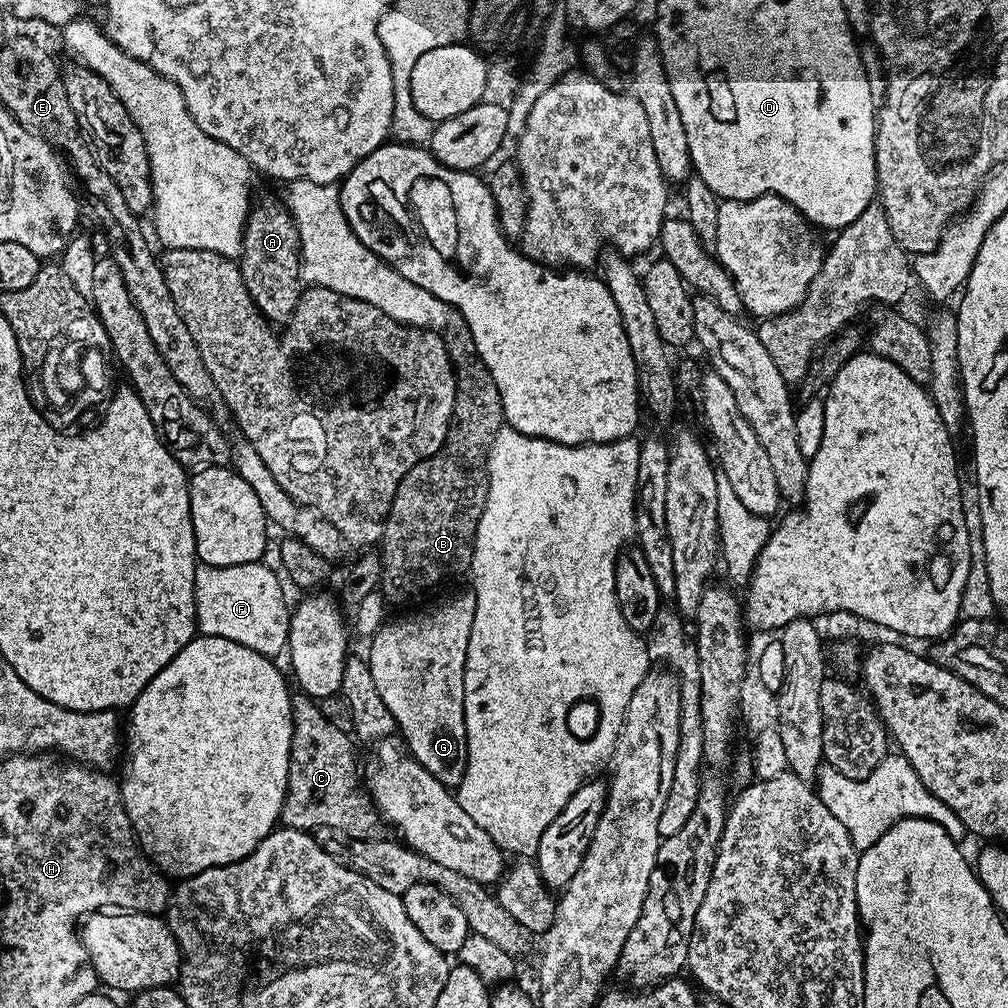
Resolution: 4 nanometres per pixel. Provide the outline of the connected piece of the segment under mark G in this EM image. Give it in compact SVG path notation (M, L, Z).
M465 590L429 612L389 619L372 635L366 651L374 686L394 714L407 751L449 790L461 787L468 765L464 679L475 609L476 593Z

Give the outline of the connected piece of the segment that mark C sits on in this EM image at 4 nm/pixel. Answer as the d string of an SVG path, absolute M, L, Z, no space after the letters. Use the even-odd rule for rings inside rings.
M297 691L292 698L292 749L290 750L290 762L288 763L288 789L286 790L286 798L284 805L280 811L280 824L286 828L303 828L305 830L317 830L316 828L333 828L336 832L348 836L349 841L354 840L382 840L389 835L390 828L383 816L380 814L376 803L372 801L368 795L367 787L362 786L362 768L360 772L360 764L356 761L356 748L352 745L353 737L343 732L341 725L335 720L324 716L324 709L313 697L307 696L305 692Z

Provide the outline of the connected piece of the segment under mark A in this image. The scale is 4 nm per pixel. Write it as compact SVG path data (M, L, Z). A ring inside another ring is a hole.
M283 203L258 204L249 211L244 226L240 273L246 282L246 290L252 295L252 301L264 319L273 325L284 326L295 314L302 295L300 231L296 228L292 213Z

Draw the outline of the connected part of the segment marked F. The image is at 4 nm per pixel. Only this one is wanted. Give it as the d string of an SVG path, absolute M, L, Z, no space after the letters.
M257 562L255 564L243 564L242 566L210 566L209 564L200 564L196 569L196 577L194 578L194 590L196 591L196 626L203 635L221 636L222 638L230 638L230 642L238 642L242 646L250 646L250 650L258 650L258 654L269 658L279 657L279 652L290 644L290 604L284 601L284 588L280 585L281 577L271 572L267 568L267 563Z

